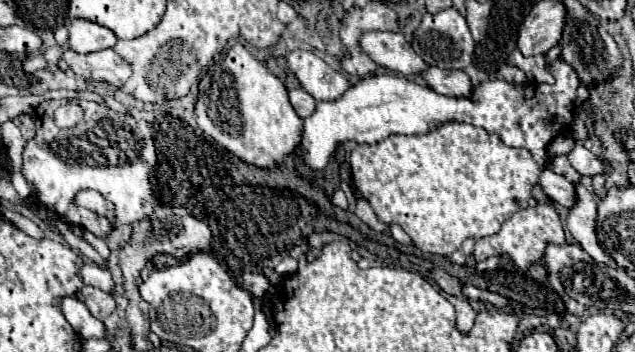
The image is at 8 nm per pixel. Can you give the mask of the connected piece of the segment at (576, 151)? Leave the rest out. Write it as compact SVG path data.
M576 143L574 149L572 149L566 157L568 157L568 161L572 163L572 167L574 167L580 175L594 177L594 175L598 175L598 173L604 173L602 161L600 161L594 153L590 153L584 145L580 145L580 143Z

